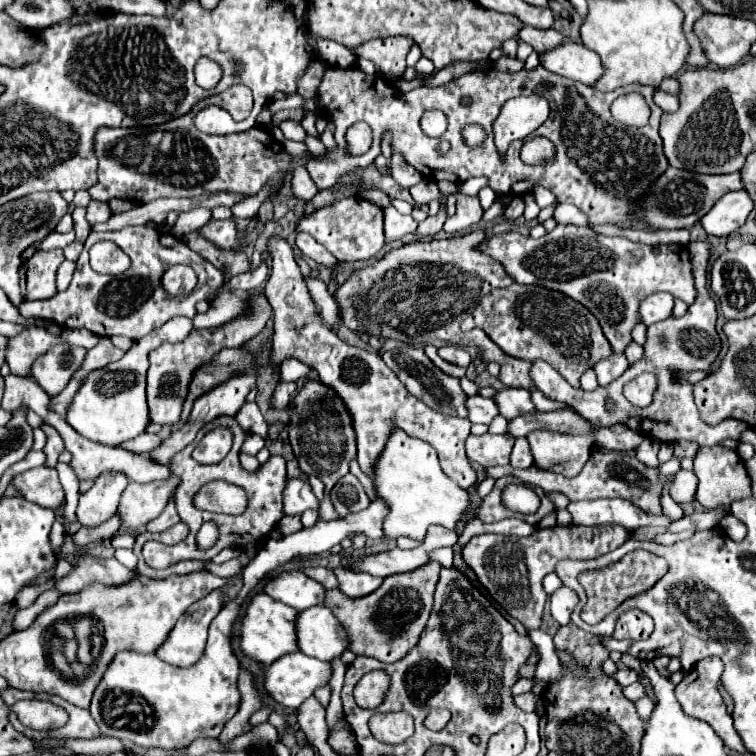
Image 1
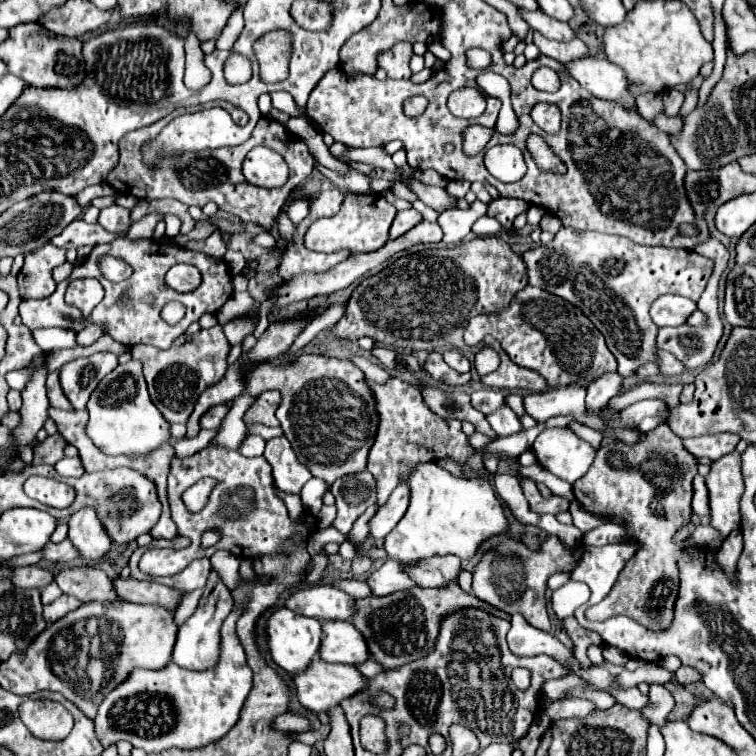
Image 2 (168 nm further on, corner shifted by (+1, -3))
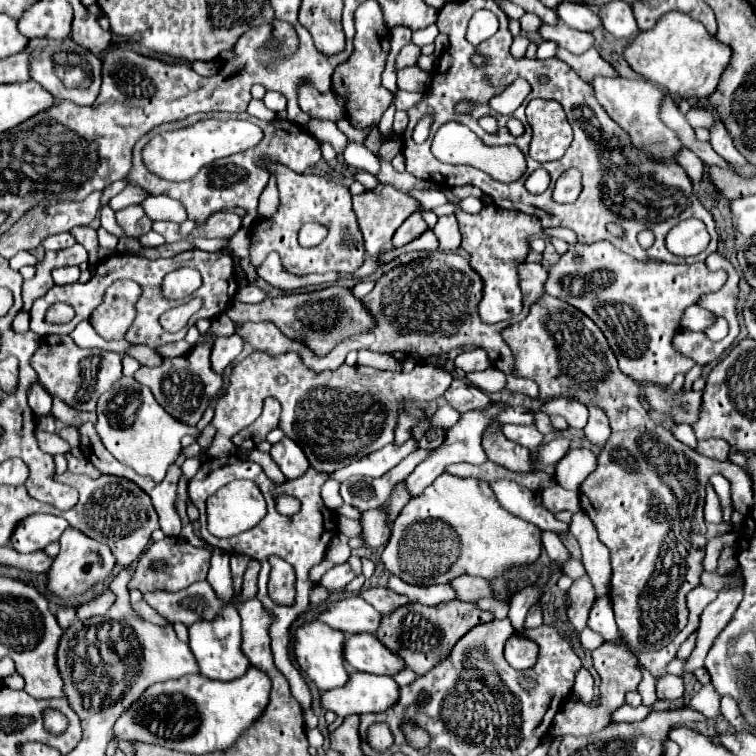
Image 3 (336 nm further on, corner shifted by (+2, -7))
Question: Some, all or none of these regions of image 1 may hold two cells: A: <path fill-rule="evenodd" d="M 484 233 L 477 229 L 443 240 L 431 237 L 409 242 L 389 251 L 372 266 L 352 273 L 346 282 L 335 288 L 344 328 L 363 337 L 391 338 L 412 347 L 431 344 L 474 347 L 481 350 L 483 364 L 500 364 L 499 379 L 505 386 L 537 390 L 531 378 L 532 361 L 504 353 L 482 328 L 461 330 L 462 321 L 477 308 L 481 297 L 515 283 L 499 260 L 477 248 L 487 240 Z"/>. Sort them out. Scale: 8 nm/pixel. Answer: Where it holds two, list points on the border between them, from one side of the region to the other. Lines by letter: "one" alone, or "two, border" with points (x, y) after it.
A: one

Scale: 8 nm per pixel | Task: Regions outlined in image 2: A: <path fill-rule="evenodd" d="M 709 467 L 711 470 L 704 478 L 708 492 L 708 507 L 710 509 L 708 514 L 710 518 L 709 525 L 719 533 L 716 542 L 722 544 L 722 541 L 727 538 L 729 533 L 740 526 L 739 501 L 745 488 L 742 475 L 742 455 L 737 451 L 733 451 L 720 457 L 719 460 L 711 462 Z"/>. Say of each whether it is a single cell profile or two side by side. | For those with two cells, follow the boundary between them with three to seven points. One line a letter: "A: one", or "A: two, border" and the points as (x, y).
A: one

